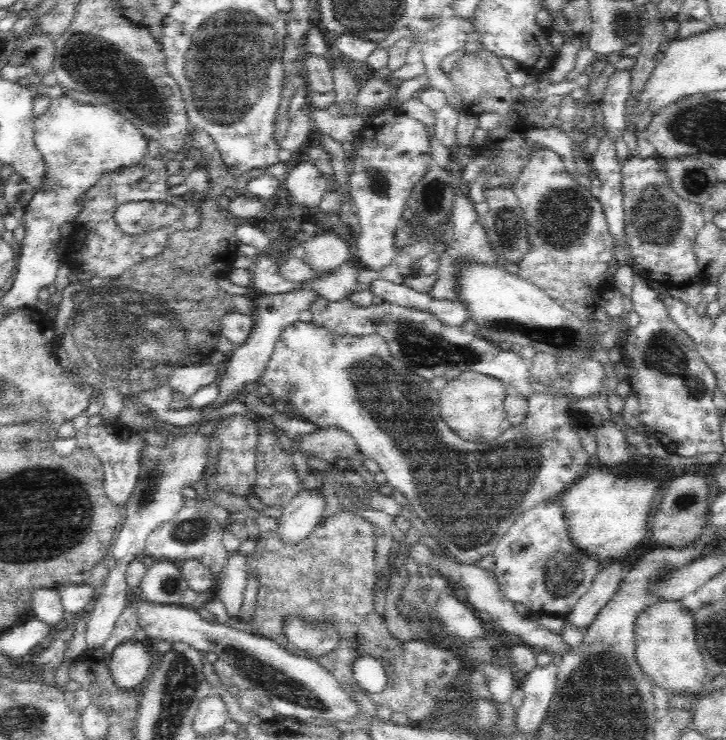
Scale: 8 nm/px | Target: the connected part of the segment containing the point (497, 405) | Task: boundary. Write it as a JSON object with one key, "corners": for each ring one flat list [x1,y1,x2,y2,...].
{"corners":[[462,371,456,378,449,379,439,391,440,417,462,440,490,442,507,428,505,396,506,389,501,380,477,372]]}

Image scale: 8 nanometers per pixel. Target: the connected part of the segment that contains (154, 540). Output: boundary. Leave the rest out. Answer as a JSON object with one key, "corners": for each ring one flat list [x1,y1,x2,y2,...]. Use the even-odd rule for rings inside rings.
{"corners":[[189,502,170,522,161,524,148,535,143,553,155,560,167,560,176,564,184,559,200,559,210,569,214,580,218,580,230,555,222,544,225,532,228,531,220,526,207,504,196,506]]}

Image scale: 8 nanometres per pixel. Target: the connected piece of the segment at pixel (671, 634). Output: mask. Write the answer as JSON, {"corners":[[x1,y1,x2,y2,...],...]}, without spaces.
{"corners":[[663,600,642,610,634,622,635,660,641,670,654,681,654,685,674,695,688,694,695,700,709,681,708,669,701,656,695,637,695,622,692,611,679,600]]}

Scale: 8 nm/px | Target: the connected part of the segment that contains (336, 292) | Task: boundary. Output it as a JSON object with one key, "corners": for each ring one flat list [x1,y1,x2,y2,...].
{"corners":[[357,262,344,263,333,273,315,280,311,287,329,302,340,302,355,293,356,287,361,284,360,278,356,279,361,266]]}

